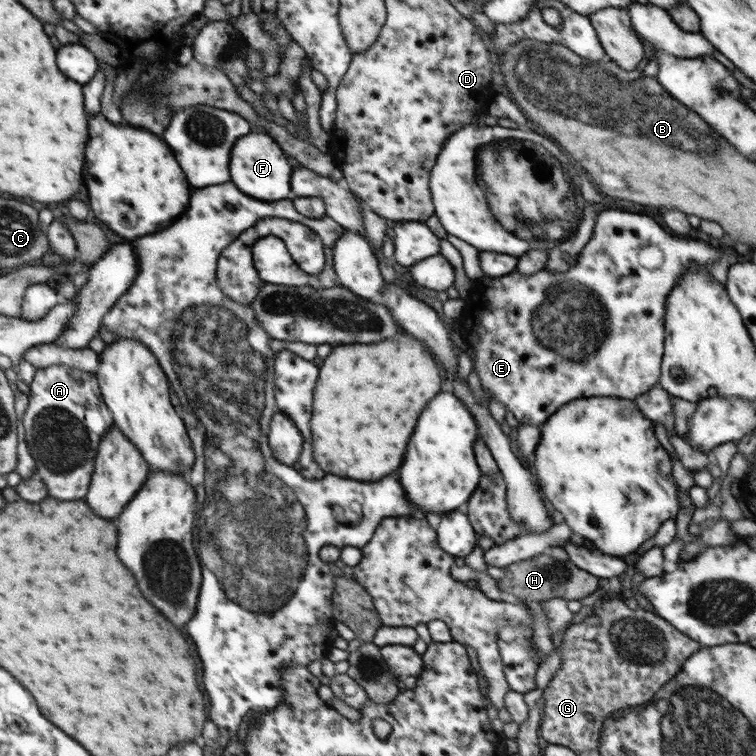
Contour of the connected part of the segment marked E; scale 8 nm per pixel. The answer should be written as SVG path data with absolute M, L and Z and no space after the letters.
M606 210L597 215L597 221L593 228L590 240L585 248L576 256L576 264L568 268L566 272L548 272L542 269L540 272L522 276L515 270L504 276L482 276L474 282L470 294L467 296L466 308L459 319L461 320L458 335L458 345L463 347L467 344L473 348L473 369L480 378L481 386L491 392L490 398L504 404L506 411L514 414L520 424L540 425L550 415L554 414L563 404L576 399L588 398L588 396L616 397L626 400L634 400L636 397L648 392L649 389L658 385L662 374L662 359L664 358L664 318L666 318L666 300L672 288L678 284L678 280L690 272L690 270L702 270L709 268L722 256L722 248L714 248L702 240L690 240L688 236L676 236L662 224L654 222L654 218L644 214L632 214L622 210Z

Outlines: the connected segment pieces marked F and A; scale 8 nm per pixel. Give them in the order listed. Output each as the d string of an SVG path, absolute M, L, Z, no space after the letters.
M252 129L236 140L230 156L230 176L232 182L248 196L256 200L282 200L293 196L290 188L290 174L293 166L288 161L280 145L267 132Z
M56 363L37 369L34 379L32 383L30 383L29 403L24 413L25 441L36 463L36 476L47 485L48 492L52 492L52 498L58 498L58 500L78 500L78 498L82 498L82 496L88 492L88 486L90 486L92 473L94 472L95 458L100 446L100 439L102 439L102 436L106 435L115 424L114 417L110 414L110 409L106 408L106 404L104 404L102 388L98 388L96 377L94 373Z

